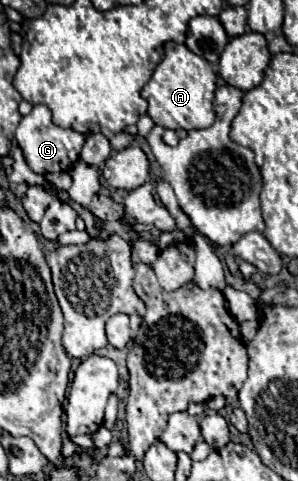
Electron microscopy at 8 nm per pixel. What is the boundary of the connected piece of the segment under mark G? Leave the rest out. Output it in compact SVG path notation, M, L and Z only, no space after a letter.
M34 106L34 110L22 118L18 130L16 130L16 142L24 152L24 160L36 174L46 172L66 172L72 166L72 160L68 158L68 144L72 142L72 136L78 136L74 130L60 128L52 122L50 110L46 106Z

